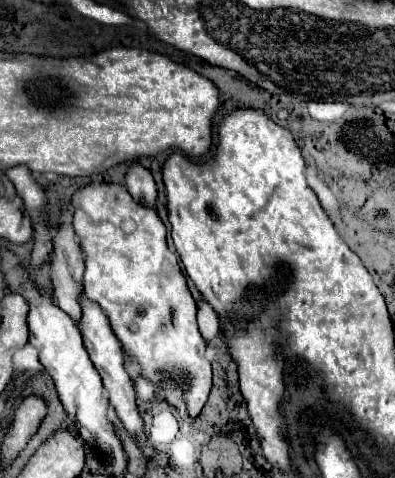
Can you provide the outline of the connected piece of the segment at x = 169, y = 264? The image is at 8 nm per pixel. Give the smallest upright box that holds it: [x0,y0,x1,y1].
[73,164,213,418]

